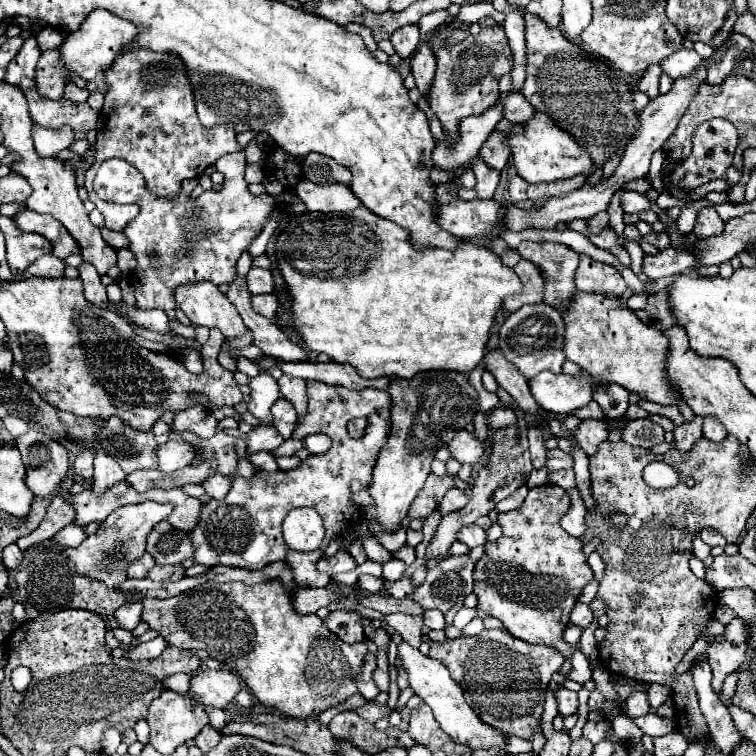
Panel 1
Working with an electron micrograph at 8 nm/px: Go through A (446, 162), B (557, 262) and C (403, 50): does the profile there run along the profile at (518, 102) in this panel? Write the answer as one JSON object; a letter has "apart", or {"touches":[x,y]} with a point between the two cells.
{"A":{"touches":[503,104]},"B":"apart","C":"apart"}

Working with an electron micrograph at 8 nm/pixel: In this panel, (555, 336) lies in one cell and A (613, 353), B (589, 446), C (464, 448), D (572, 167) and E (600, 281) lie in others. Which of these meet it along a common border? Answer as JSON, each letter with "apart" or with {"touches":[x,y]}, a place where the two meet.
{"A":{"touches":[563,336]},"B":"apart","C":"apart","D":"apart","E":"apart"}

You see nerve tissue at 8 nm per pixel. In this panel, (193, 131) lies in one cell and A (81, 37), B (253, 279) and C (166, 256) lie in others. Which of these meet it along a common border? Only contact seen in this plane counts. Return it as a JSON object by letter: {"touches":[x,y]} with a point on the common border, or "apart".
{"A":{"touches":[113,62]},"B":"apart","C":{"touches":[165,197]}}

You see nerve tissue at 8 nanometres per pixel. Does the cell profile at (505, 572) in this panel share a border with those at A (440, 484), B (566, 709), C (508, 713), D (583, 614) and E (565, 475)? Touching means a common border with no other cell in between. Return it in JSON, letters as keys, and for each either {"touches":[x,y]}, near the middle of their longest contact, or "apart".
{"A":"apart","B":"apart","C":{"touches":[535,644]},"D":{"touches":[571,611]},"E":{"touches":[558,486]}}

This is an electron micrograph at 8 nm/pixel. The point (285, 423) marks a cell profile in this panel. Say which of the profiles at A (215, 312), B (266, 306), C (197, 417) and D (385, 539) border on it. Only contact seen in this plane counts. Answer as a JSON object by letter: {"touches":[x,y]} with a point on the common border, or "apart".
{"A":"apart","B":"apart","C":"apart","D":"apart"}

